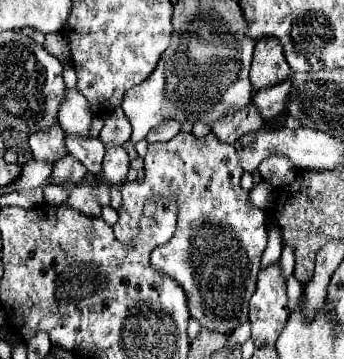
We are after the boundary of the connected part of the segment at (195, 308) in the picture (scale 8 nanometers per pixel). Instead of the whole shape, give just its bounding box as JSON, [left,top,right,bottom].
[113,132,267,334]

